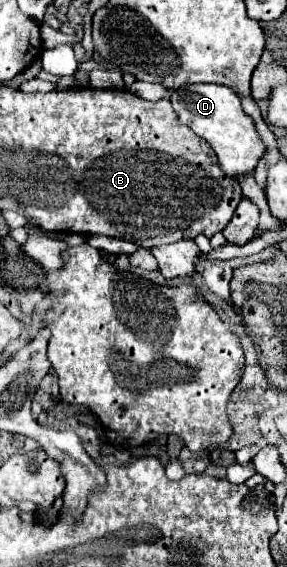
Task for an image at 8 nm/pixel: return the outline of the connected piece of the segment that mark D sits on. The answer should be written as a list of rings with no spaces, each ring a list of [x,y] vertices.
[[[187,85],[181,89],[171,91],[171,103],[179,117],[179,121],[195,131],[201,139],[205,139],[219,159],[219,167],[231,175],[247,175],[255,169],[257,161],[261,159],[265,145],[259,139],[253,119],[243,113],[241,101],[237,95],[225,85]]]

